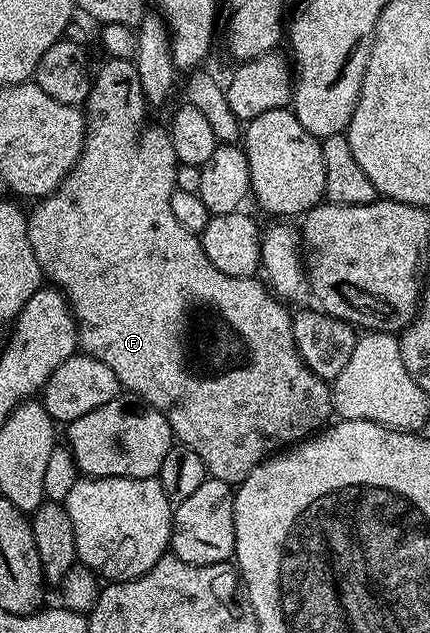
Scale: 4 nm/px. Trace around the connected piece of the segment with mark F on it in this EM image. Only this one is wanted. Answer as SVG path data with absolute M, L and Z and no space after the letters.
M106 58L104 62L92 76L90 93L83 104L85 140L79 157L56 189L34 202L37 204L34 205L33 212L30 210L27 215L27 237L31 241L31 249L35 249L35 261L39 261L42 276L65 296L73 311L73 317L77 321L77 342L80 350L103 361L103 365L111 365L111 373L115 373L126 392L140 397L156 411L163 413L163 417L167 417L171 425L176 442L182 447L195 449L195 453L203 457L203 465L212 478L230 485L240 485L264 459L322 430L330 422L329 415L334 414L333 392L330 384L311 373L311 369L307 369L307 365L299 357L293 340L293 315L285 308L288 306L260 278L244 279L219 273L219 269L211 265L200 238L179 225L175 213L171 213L171 197L177 190L178 162L168 130L161 126L141 131L141 126L145 123L147 104L136 62L133 59L110 58Z

